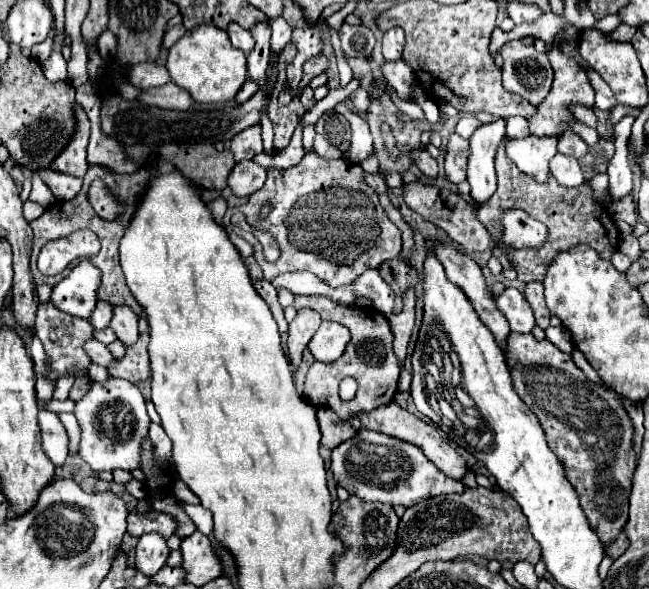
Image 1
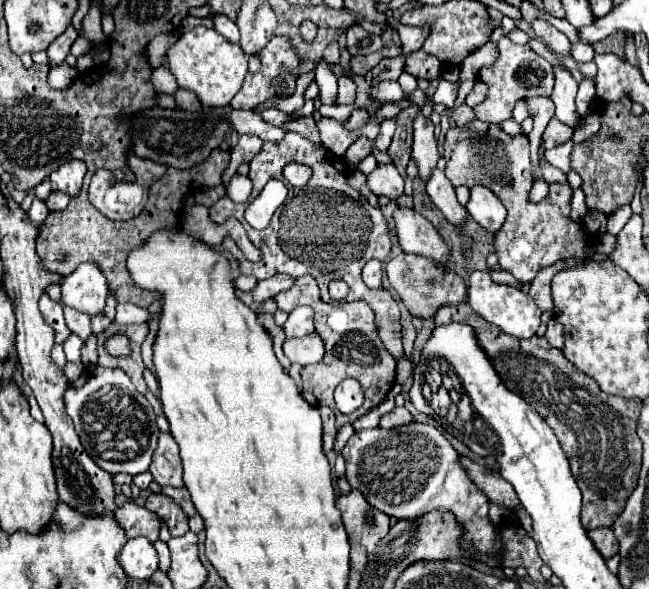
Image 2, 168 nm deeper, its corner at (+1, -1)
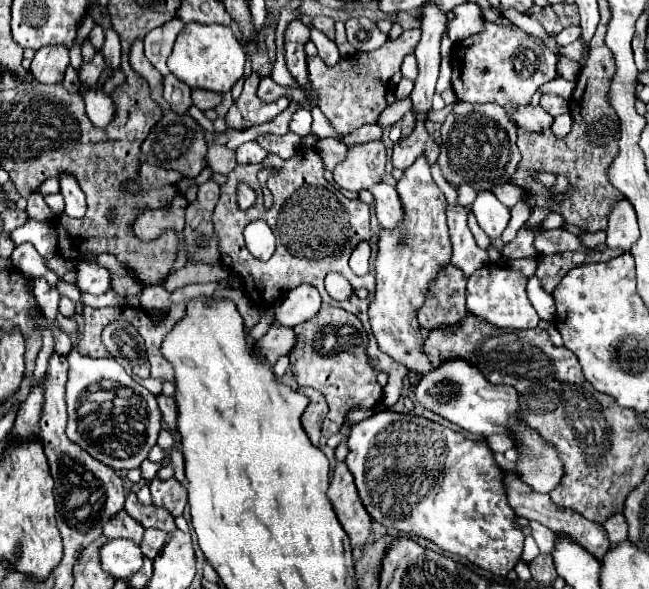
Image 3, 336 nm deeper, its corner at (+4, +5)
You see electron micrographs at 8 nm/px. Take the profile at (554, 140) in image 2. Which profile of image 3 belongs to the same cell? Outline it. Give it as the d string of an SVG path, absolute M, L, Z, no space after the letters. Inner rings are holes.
M525 106L525 108L519 108L519 112L511 114L511 118L521 126L521 128L527 128L529 132L543 132L543 130L549 130L551 124L553 124L553 116L547 114L541 106Z

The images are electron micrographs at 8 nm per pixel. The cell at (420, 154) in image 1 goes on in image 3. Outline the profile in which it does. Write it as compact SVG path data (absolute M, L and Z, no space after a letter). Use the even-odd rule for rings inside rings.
M447 206L447 224L449 224L451 244L453 244L451 262L457 268L461 268L465 276L471 276L475 270L487 266L491 260L487 250L475 244L475 238L467 224L467 214L469 210L463 206Z

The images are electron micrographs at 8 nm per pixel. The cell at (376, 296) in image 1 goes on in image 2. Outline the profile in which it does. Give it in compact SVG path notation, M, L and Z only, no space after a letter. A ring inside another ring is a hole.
M380 260L366 262L362 269L362 280L368 288L380 288L382 286L382 264Z

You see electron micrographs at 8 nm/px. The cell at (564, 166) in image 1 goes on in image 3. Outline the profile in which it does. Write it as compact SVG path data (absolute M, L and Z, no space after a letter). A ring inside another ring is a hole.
M563 114L563 116L557 116L553 126L551 126L553 134L557 138L565 138L569 132L571 132L571 114Z

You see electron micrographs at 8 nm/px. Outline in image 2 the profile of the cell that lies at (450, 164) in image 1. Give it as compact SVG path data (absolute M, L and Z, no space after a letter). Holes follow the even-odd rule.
M478 118L460 128L450 128L444 142L446 178L452 186L472 188L482 184L490 188L506 206L506 224L496 232L494 248L502 270L514 274L522 284L534 280L538 270L562 260L562 258L586 258L586 252L594 252L594 244L588 242L592 236L588 230L570 220L572 188L568 184L550 184L550 194L538 204L528 202L532 188L530 168L530 142L526 136L510 136L498 124L488 124ZM478 148L488 148L488 156L480 154Z

